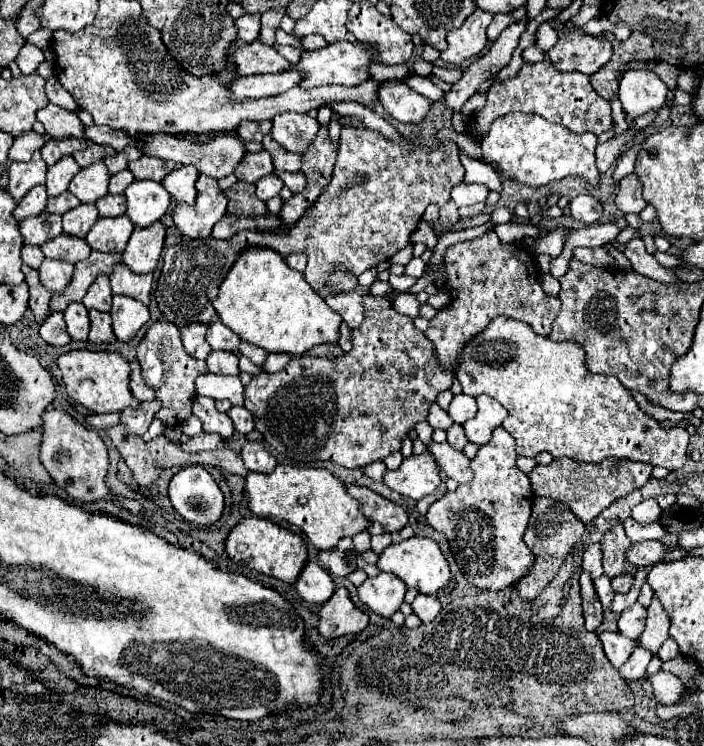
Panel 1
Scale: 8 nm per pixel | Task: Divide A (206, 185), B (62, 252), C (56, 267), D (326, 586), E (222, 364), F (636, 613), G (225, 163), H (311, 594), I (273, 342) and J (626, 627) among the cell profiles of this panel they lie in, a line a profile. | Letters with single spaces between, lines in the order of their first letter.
A
B
C
D H
E
F J
G
I

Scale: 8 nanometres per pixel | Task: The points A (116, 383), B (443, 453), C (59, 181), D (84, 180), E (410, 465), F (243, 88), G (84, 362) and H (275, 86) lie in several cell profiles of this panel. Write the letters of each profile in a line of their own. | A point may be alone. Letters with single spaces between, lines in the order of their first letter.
A G
B
C
D
E
F H

